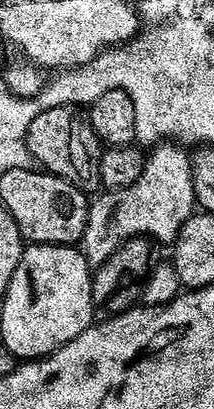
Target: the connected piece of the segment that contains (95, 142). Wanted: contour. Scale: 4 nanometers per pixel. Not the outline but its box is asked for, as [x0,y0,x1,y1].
[26,104,104,190]

